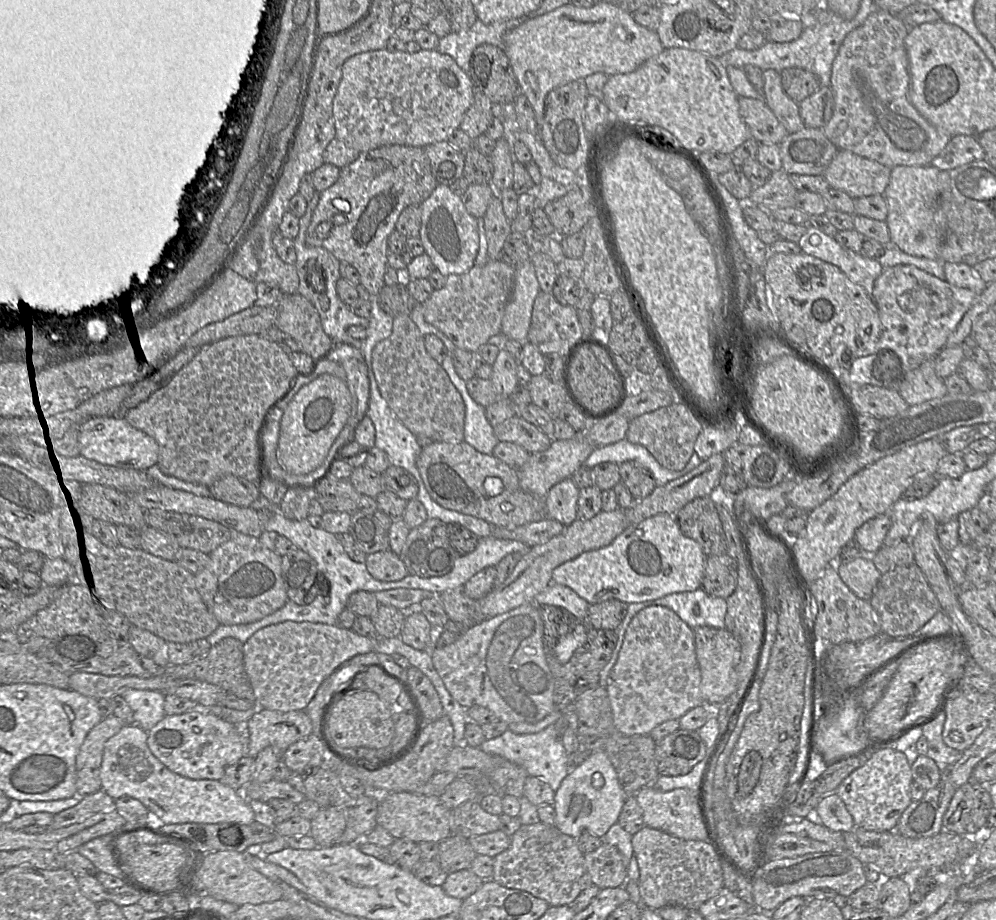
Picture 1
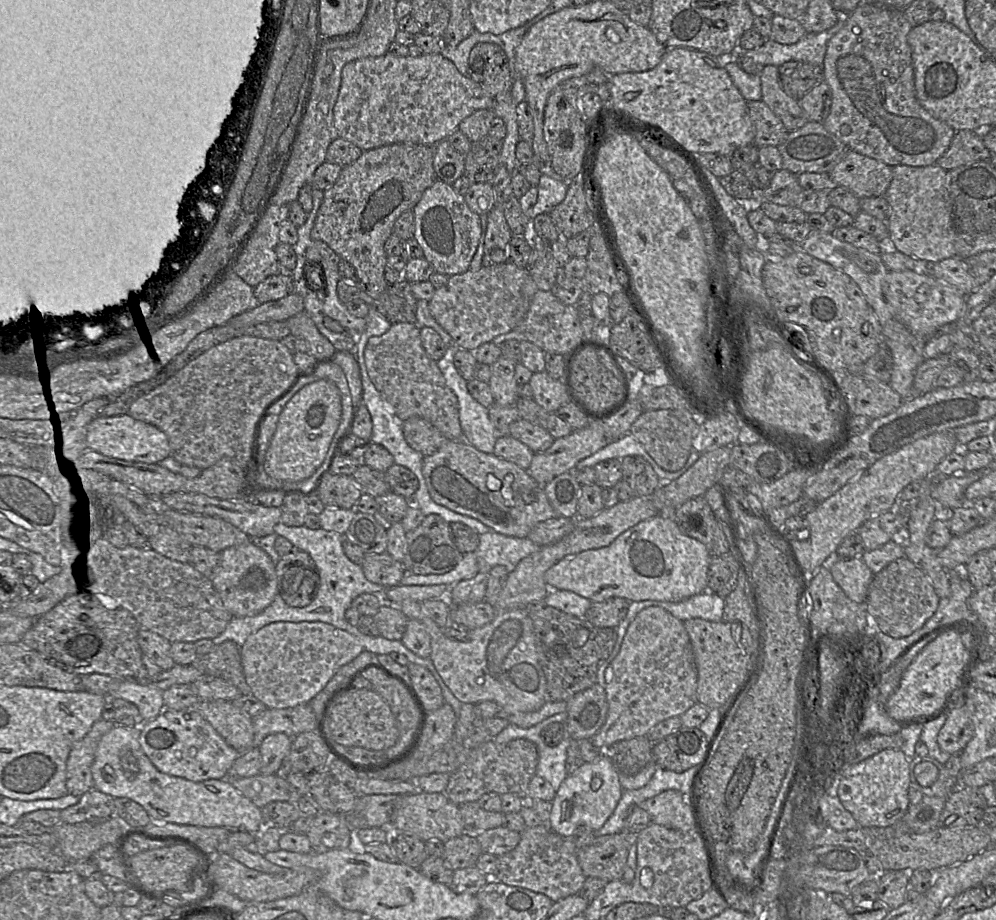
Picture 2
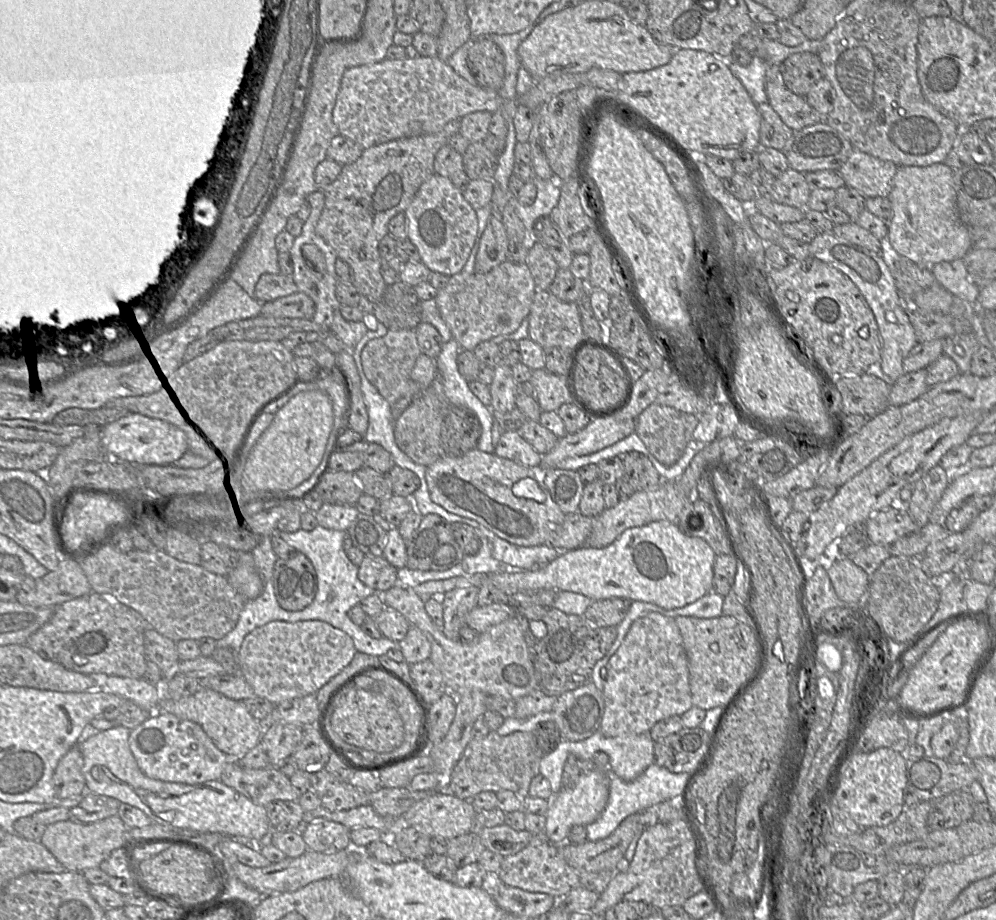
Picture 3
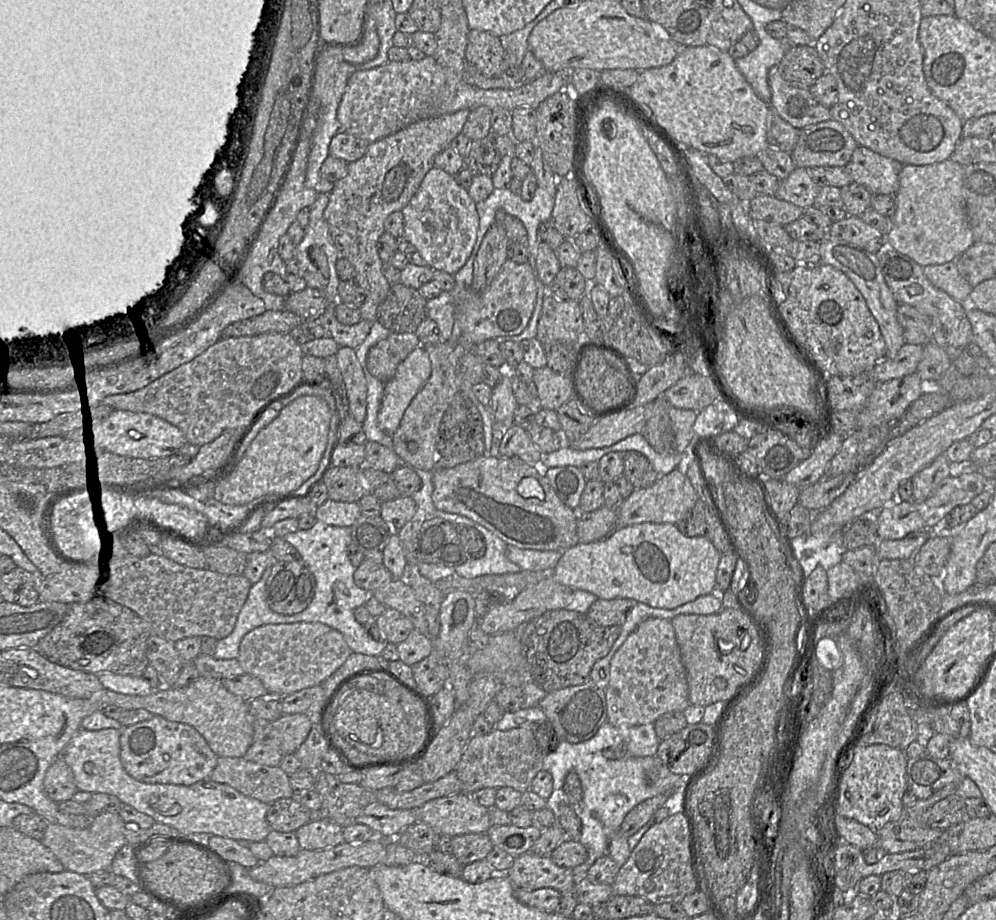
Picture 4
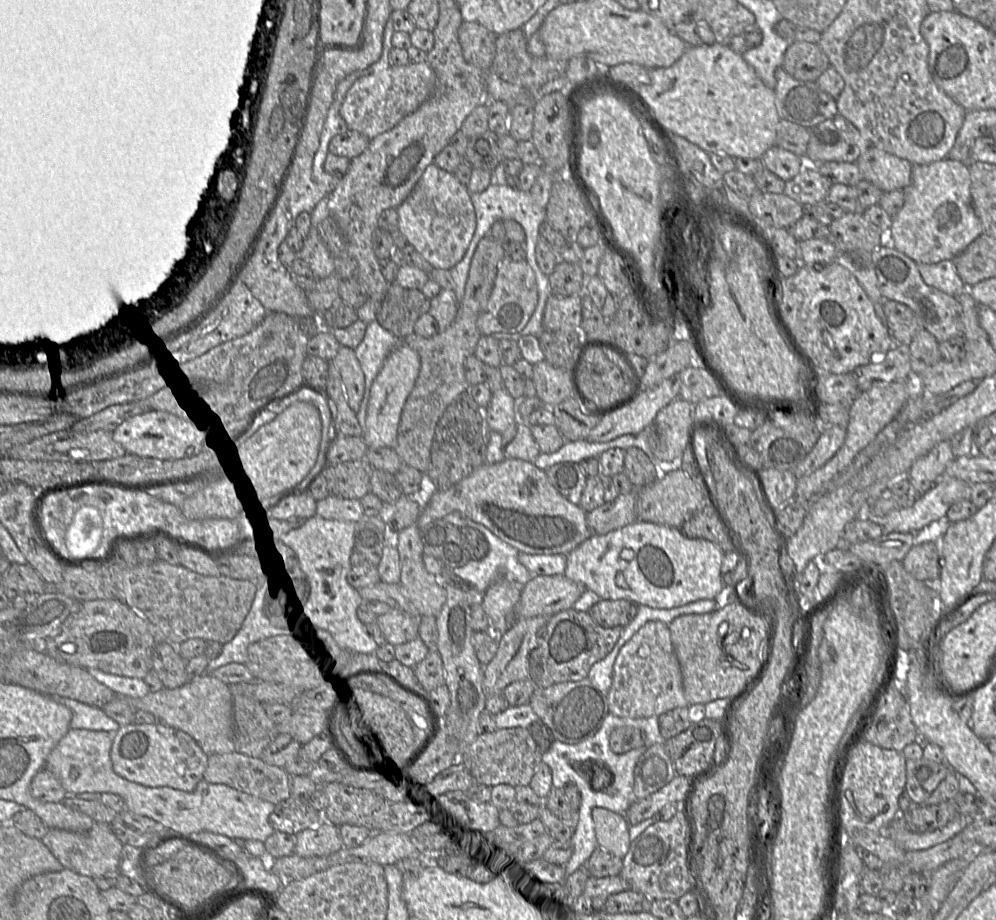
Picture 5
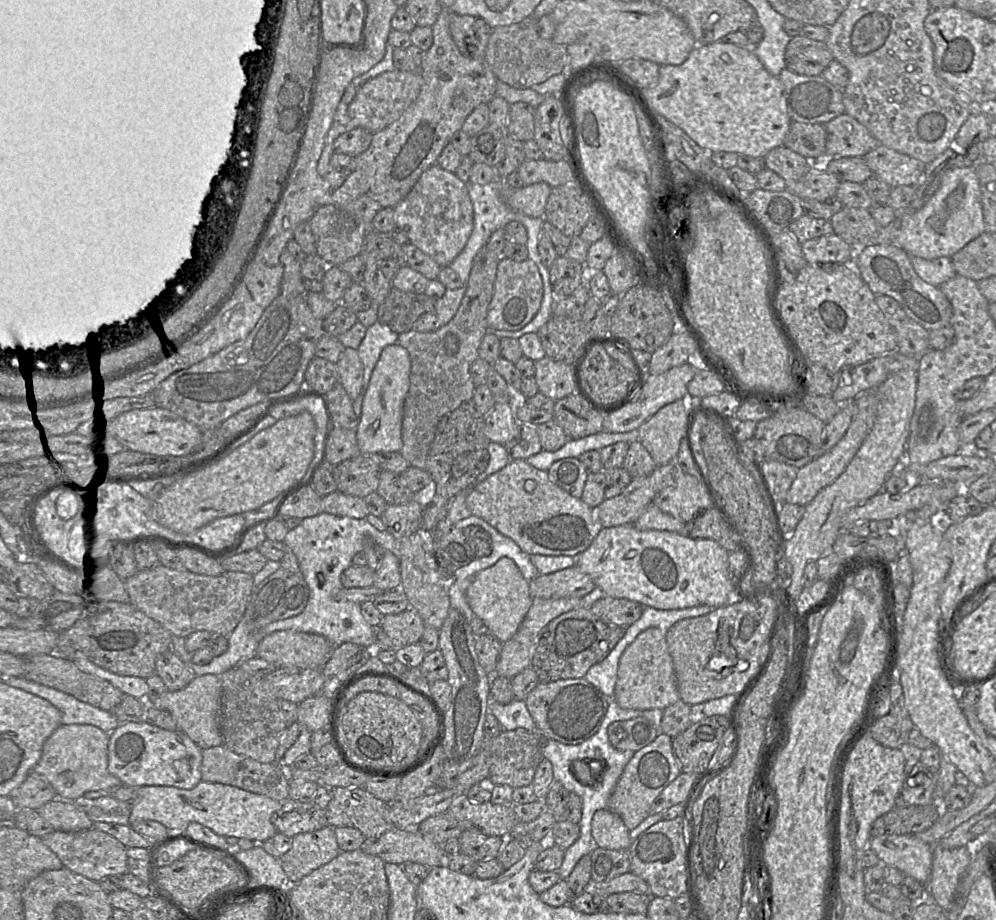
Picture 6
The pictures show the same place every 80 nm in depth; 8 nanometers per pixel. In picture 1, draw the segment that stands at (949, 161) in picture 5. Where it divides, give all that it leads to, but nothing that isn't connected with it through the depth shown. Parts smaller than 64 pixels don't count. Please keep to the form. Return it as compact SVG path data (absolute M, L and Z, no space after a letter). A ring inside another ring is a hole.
M928 165L928 166L896 166L891 169L891 176L888 186L886 187L883 195L884 199L888 206L888 215L886 219L886 224L889 228L890 232L890 243L891 245L898 247L900 250L904 251L907 254L916 257L923 257L932 260L939 259L939 246L944 238L944 231L945 231L945 218L944 215L939 208L939 199L938 199L938 176L939 172L943 170L939 170L938 168Z

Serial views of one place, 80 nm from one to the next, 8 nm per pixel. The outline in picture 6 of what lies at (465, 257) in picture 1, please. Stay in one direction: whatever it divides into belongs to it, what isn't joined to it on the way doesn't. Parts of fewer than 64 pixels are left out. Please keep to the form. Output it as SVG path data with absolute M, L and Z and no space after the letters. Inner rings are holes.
M437 164L422 173L408 195L394 207L396 226L403 229L410 243L433 258L441 267L450 263L464 249L474 227L474 213L467 185L455 173L442 169Z

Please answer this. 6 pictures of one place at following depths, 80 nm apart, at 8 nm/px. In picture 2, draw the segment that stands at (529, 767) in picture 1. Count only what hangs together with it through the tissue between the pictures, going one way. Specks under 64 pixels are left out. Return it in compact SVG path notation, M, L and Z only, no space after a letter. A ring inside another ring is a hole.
M540 722L530 731L506 729L501 735L490 737L497 743L506 743L514 739L523 738L533 742L538 751L538 764L536 775L547 780L555 791L559 789L562 782L566 779L566 758L567 749L572 738L565 738L556 746L548 746L541 737L541 732L546 728Z

